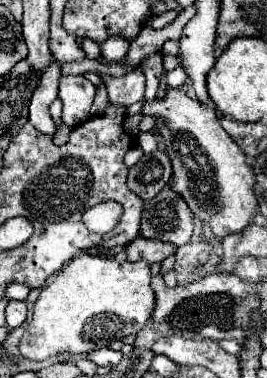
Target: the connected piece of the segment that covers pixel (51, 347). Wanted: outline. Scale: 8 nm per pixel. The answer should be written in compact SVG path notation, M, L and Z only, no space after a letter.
M79 255L41 289L33 307L33 319L21 337L19 353L31 361L45 361L61 353L87 355L89 351L109 347L115 339L137 333L149 321L153 305L151 271L143 261L119 263L111 257Z

